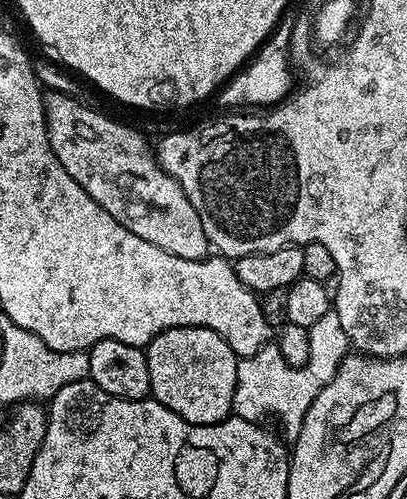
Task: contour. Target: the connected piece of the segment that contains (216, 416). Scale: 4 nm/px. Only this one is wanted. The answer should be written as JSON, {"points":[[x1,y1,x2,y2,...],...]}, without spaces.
{"points":[[166,328,145,349,150,396,193,424,219,424,234,410,240,357,207,328]]}

